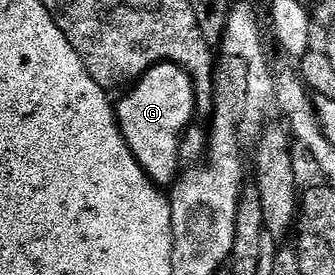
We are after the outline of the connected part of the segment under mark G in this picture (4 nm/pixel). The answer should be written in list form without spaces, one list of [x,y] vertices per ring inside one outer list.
[[[154,65],[127,93],[130,94],[116,105],[120,131],[151,181],[159,187],[169,186],[180,173],[178,152],[182,135],[196,117],[192,79],[179,65]]]

